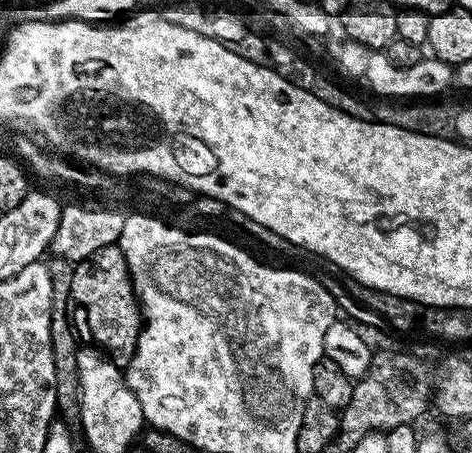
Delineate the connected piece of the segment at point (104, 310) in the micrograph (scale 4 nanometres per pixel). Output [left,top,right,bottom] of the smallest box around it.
[71,244,141,363]

